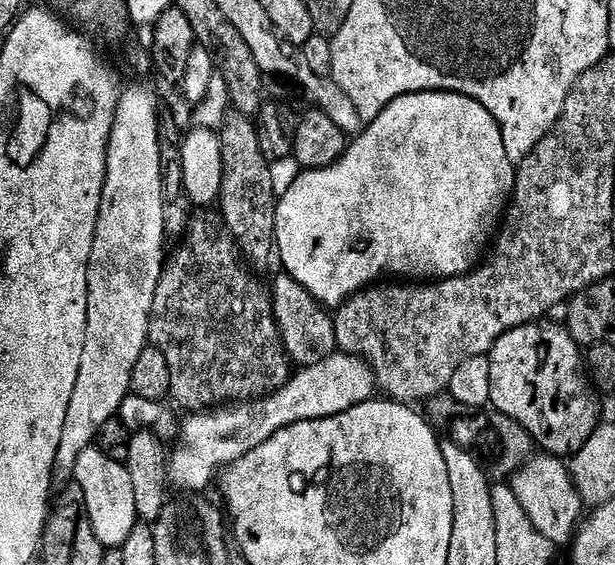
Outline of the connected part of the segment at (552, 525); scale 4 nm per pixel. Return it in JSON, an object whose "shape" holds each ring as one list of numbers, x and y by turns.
{"shape":[[553,454,531,456,513,473,512,487,516,498,520,498,520,506,524,506,524,514,528,514,532,526,536,526,544,538,556,546,569,545,573,541,584,516,584,505,565,459]]}

